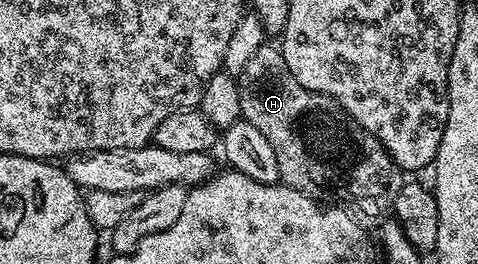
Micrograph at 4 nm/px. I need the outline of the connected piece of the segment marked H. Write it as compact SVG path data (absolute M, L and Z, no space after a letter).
M271 43L260 45L258 51L254 51L250 63L246 63L246 67L238 74L238 80L242 95L241 118L254 123L254 127L258 127L262 135L266 135L270 147L274 147L274 155L278 155L280 181L283 184L302 191L308 197L329 197L332 200L329 202L351 207L357 214L365 213L368 217L376 217L384 212L387 214L391 210L398 191L404 186L405 174L396 166L380 141L367 133L358 122L350 120L339 103L326 95L311 93L306 87L302 87L302 83L294 79L290 67L286 67L283 52L277 46L275 49Z

